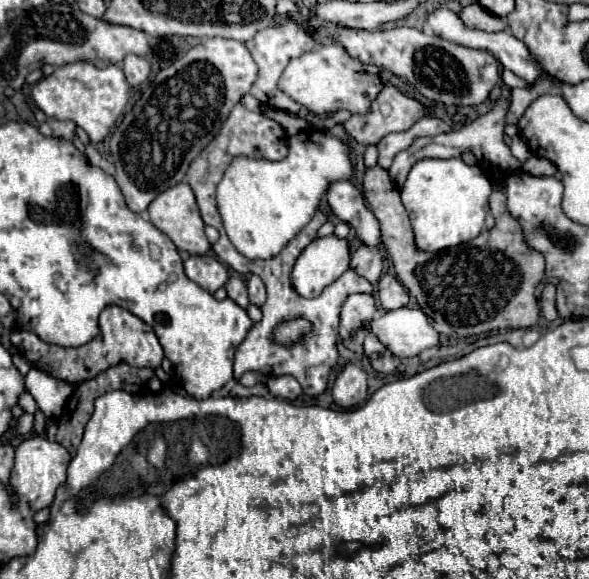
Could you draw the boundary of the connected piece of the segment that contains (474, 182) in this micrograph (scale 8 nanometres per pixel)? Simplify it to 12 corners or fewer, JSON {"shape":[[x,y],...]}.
{"shape":[[421,159],[401,187],[417,247],[483,231],[491,177]]}

